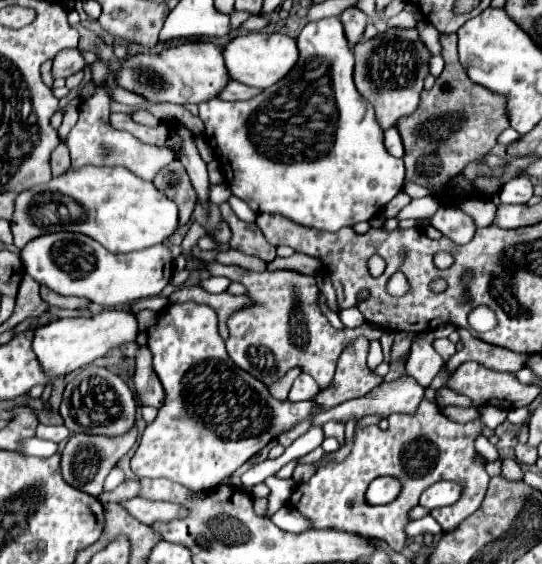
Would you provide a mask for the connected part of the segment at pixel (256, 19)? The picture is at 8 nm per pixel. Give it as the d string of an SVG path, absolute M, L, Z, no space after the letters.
M250 16L250 18L240 26L240 30L244 30L244 32L262 30L266 24L268 24L268 22L266 22L266 18L264 18L264 16Z

